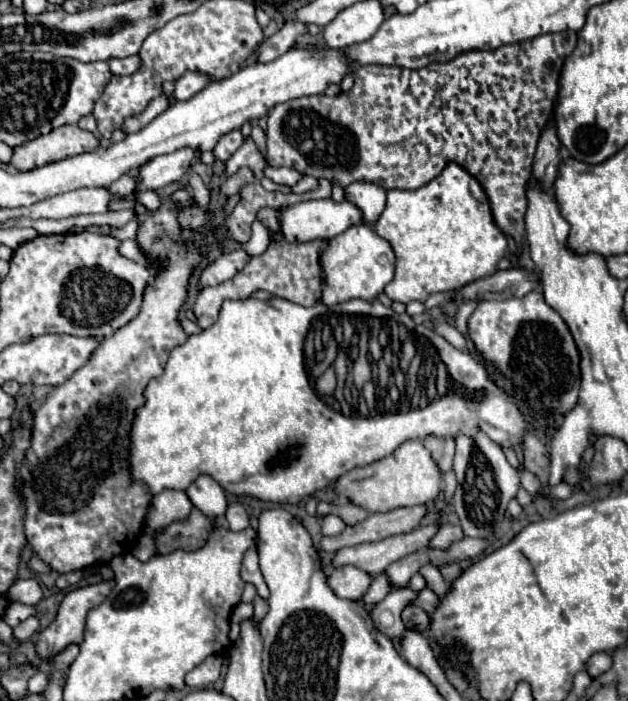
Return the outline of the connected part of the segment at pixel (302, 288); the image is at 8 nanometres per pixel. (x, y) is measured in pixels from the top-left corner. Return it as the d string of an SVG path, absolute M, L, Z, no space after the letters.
M276 238L262 256L254 256L248 262L248 266L244 266L244 270L240 274L236 274L232 280L222 282L214 288L204 288L198 294L194 308L192 308L194 316L196 316L196 324L200 328L210 328L216 322L220 304L224 300L244 300L256 290L266 290L274 296L286 298L286 300L302 304L302 306L314 306L322 296L322 290L320 290L322 270L320 270L318 256L320 256L320 250L324 244L326 244L326 240L316 240L316 242L306 242L306 244L288 244L280 238Z

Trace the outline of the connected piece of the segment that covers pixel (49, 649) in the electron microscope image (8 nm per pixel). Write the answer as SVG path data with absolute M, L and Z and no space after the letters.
M100 582L100 584L92 584L92 586L86 586L86 588L78 588L78 590L72 590L64 596L60 608L58 608L58 616L56 620L38 634L38 642L36 642L36 652L40 658L44 660L50 660L54 658L56 654L64 652L70 644L80 644L84 640L84 628L86 628L86 616L92 608L98 608L104 598L108 596L108 592L112 590L110 582Z

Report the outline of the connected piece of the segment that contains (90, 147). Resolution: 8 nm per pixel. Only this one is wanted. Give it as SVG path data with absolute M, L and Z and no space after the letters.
M76 124L60 126L46 136L40 136L24 146L18 146L12 156L12 166L20 172L28 172L76 154L96 152L100 150L100 142L92 132L78 128Z

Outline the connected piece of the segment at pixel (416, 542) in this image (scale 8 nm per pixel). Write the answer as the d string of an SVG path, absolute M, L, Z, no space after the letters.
M430 522L408 534L398 534L392 538L384 538L380 542L368 542L364 546L342 548L336 552L332 566L352 564L352 566L358 566L358 568L366 570L368 574L376 576L382 570L386 570L392 562L396 562L420 548L426 548L428 540L436 534L436 530L438 530L438 524Z

